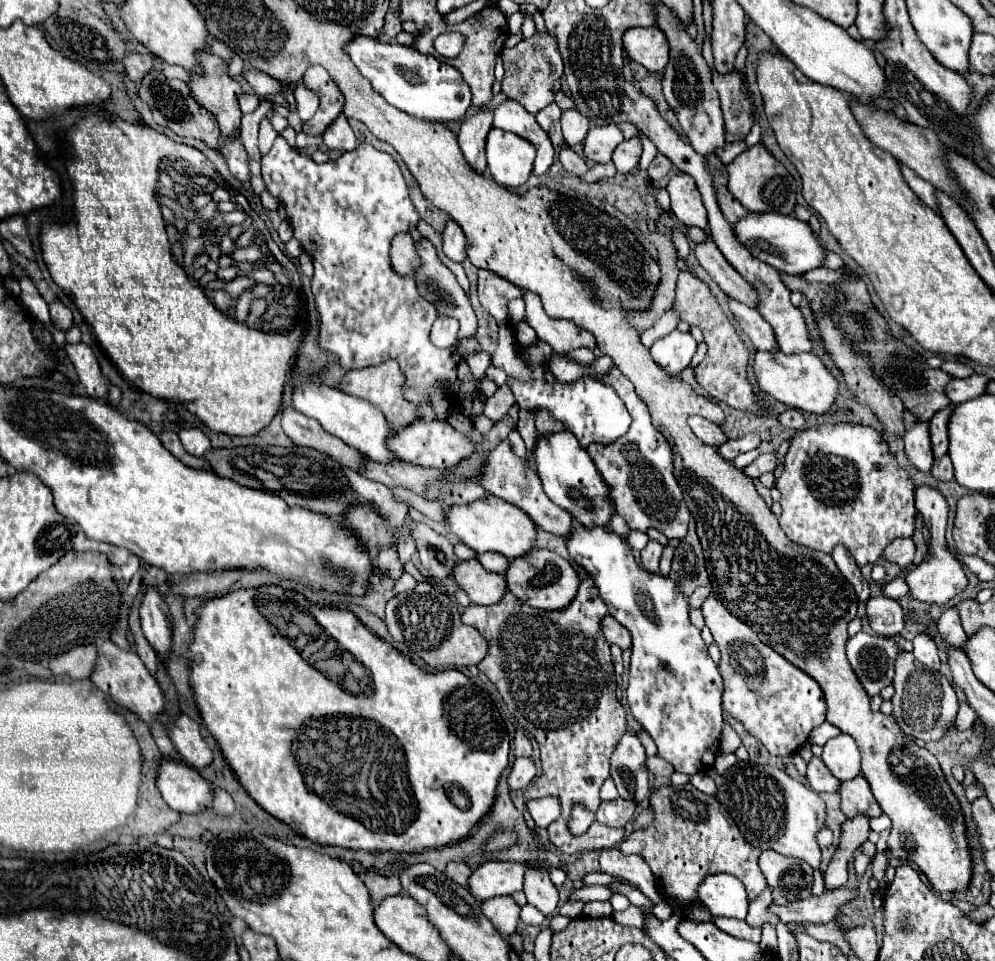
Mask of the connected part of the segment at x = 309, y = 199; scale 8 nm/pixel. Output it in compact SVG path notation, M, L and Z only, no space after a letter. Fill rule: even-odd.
M277 137L273 149L263 155L261 165L267 191L285 203L293 235L299 239L301 247L313 257L315 263L313 293L321 321L319 345L327 353L335 355L341 367L345 367L347 371L369 367L373 363L379 365L387 359L397 359L407 377L405 399L415 403L427 417L431 415L431 385L437 385L439 391L443 391L453 403L455 395L459 395L459 399L471 397L471 393L477 391L477 385L471 381L465 359L457 353L455 347L439 349L429 341L431 325L437 319L435 307L417 293L415 281L411 277L399 277L397 273L393 273L389 263L391 239L397 233L407 233L407 229L415 227L419 219L419 213L409 199L399 163L389 153L377 151L369 143L359 143L355 151L343 153L335 161L315 163L299 155L297 149L289 147L283 137Z

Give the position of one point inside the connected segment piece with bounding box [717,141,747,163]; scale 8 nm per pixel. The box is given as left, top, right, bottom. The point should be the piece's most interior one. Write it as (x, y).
(731, 150)

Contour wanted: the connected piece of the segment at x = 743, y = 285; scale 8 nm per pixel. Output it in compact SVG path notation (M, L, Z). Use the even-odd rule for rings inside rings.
M711 239L697 245L695 255L701 267L713 277L713 281L725 291L727 297L741 301L747 307L757 307L759 303L757 289L731 267L731 263L723 257L723 253L717 249L717 245Z

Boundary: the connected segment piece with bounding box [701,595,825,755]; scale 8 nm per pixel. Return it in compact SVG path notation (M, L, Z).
M713 595L703 603L705 623L721 649L719 671L723 677L723 709L753 733L771 755L793 755L809 733L825 721L825 699L821 687L783 659L771 647L759 641L757 633L733 617Z

